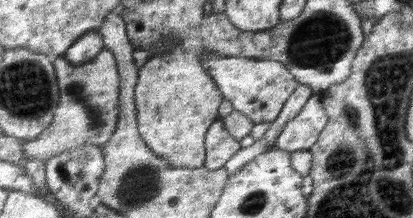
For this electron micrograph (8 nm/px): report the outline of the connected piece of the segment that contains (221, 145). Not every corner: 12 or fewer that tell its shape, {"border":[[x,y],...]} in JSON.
{"border":[[220,119],[205,138],[209,171],[224,168],[240,150]]}

